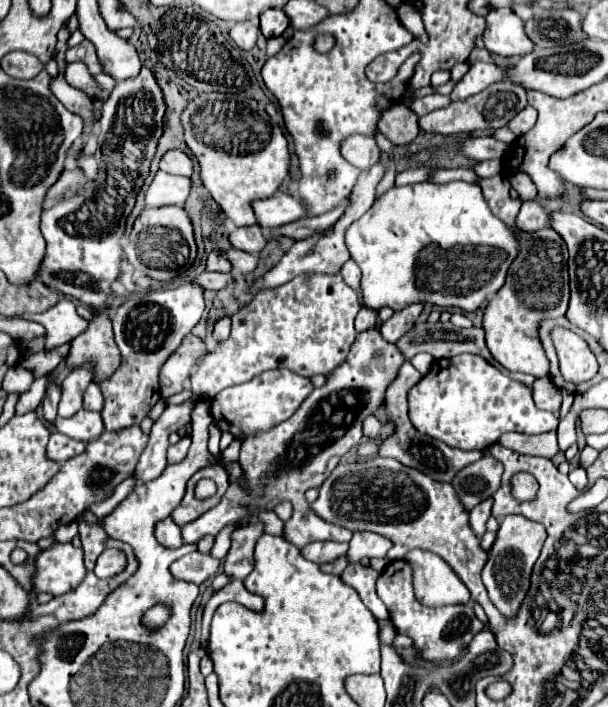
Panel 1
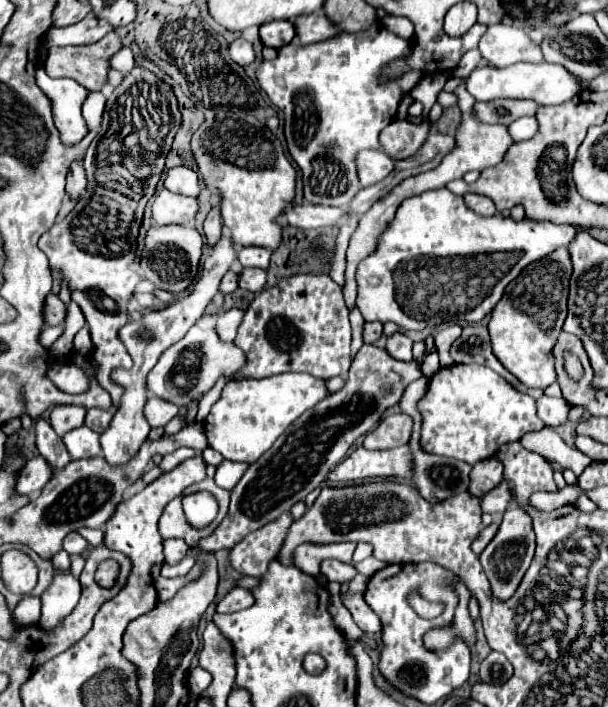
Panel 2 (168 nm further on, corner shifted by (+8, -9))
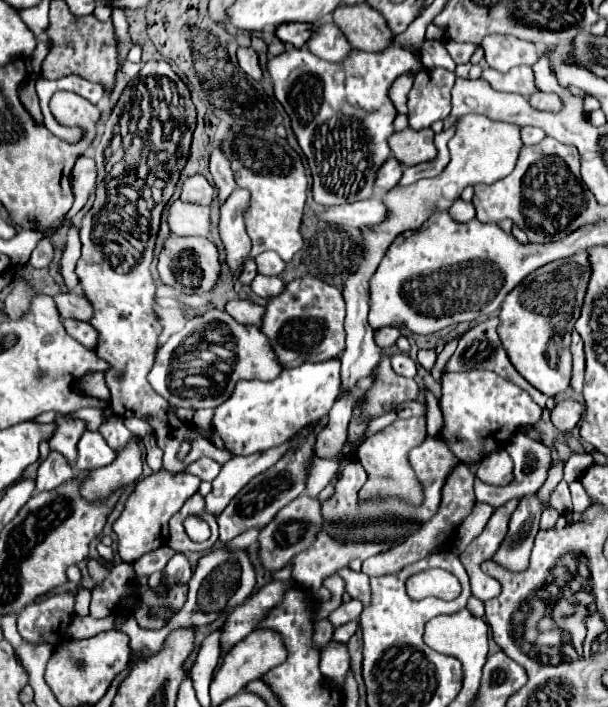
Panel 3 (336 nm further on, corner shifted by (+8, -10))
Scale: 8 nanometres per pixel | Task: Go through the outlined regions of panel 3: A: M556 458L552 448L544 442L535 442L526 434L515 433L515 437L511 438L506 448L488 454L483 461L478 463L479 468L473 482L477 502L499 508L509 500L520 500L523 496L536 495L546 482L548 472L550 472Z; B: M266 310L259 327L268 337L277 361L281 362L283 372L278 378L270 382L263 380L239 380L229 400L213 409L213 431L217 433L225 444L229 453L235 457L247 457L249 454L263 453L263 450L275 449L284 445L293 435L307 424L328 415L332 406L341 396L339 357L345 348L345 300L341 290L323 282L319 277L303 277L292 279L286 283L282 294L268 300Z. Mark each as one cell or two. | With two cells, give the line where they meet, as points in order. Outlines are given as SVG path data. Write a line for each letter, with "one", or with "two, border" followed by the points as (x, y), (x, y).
A: two, border (506, 448), (512, 460), (511, 482), (503, 486), (497, 486), (481, 481), (475, 476)
B: two, border (338, 358), (331, 357), (323, 361), (310, 361), (283, 369)

